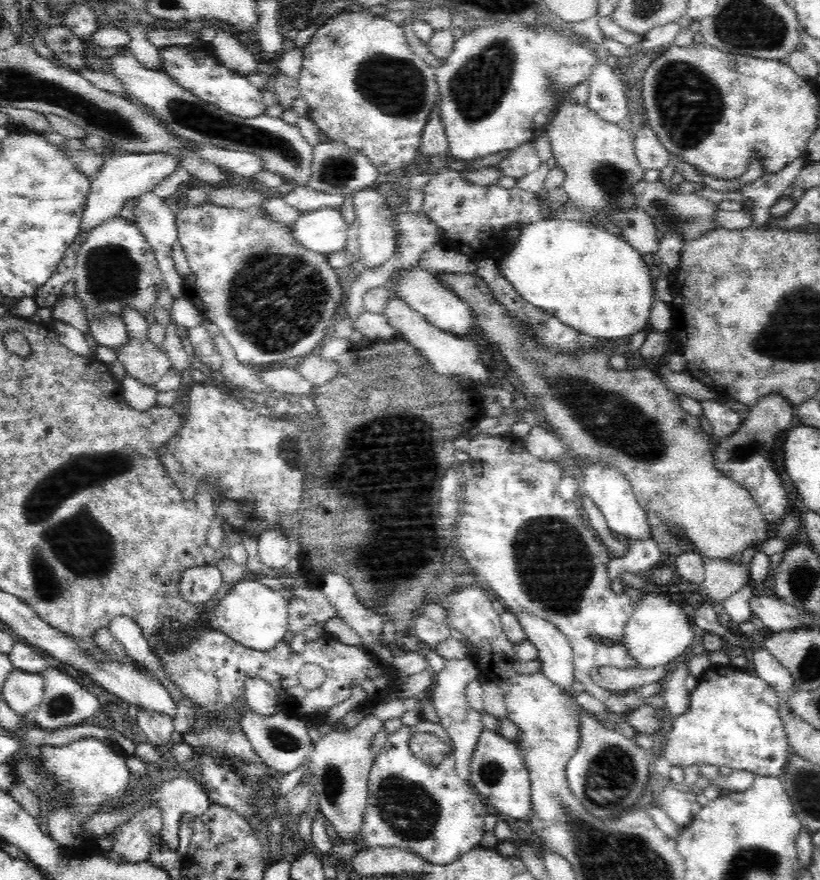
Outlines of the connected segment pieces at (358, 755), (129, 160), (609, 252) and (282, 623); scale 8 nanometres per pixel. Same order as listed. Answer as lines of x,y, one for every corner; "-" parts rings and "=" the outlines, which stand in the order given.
248,706
240,709
241,730
266,766
287,773
302,766
302,762
306,760
309,764
307,772
314,781
313,790
317,793
320,814
330,820
338,838
342,837
344,843
354,842
363,829
370,778
368,772
377,756
372,750
372,738
383,729
384,721
370,714
355,728
344,730
335,726
334,730
323,732
316,742
312,742
306,718
286,716
282,709
272,716
262,716
=
127,153
114,155
106,158
100,172
91,180
91,190
83,213
78,235
82,230
91,230
104,224
112,218
118,217
118,212
126,201
136,199
144,194
150,193
151,189
168,178
168,174
183,168
182,161
178,155
168,153
=
540,220
526,224
522,226
518,242
497,260
497,265
501,275
526,302
582,334
613,340
645,332
648,328
654,289
650,281
650,266
643,255
624,239
591,224
576,220
=
245,578
232,584
232,588
216,602
206,623
254,650
270,650
280,642
289,630
289,602
279,591
261,584
256,578

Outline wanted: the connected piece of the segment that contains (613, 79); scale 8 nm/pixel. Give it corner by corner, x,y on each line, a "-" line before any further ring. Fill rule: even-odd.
598,63
590,76
587,105
600,118
619,124
628,114
624,78
606,63

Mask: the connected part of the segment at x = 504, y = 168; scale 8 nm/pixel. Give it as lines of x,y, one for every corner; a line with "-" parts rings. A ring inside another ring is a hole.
528,141
509,150
506,157
497,164
497,168
502,175
520,181
520,178
522,179
525,174
538,172
540,164
542,164
542,161
538,156
536,146
534,146
533,141

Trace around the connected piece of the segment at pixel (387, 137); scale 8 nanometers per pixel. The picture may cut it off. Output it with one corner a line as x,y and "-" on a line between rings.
368,7
362,9
359,12
340,11
340,14
336,13
331,15
331,17
328,16
328,20
320,24
321,27
317,33
308,40
308,44
303,48
303,69
298,78
298,87
300,87
300,97
304,98
308,103
308,116
316,122
320,132
327,134
330,140
344,143
348,145
348,148
364,154
364,156
372,161
372,164
376,166
380,173
388,174
388,172
394,172
398,168
405,168
414,160
415,154
420,148
422,130
424,130
424,126
426,126
426,122
428,122
428,118
432,114
432,110
434,110
434,104
436,104
436,100
439,98
439,84
435,68
429,66
408,47
408,42
401,25
386,19
383,15
365,13

